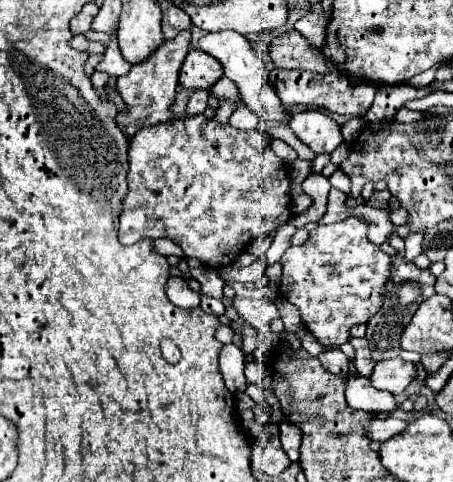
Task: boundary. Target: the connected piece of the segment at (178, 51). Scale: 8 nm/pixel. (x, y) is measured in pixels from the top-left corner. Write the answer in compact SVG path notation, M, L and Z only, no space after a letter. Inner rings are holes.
M182 30L182 32L178 32L178 36L174 40L164 40L162 46L158 46L158 50L152 52L152 56L148 56L140 64L134 64L128 74L124 74L116 80L116 88L122 96L122 100L128 104L128 112L118 114L118 118L116 118L118 126L124 130L126 136L134 136L140 128L154 126L158 122L166 122L172 116L170 104L174 102L178 72L190 50L188 46L190 46L190 30Z

